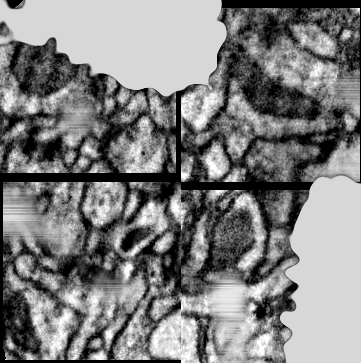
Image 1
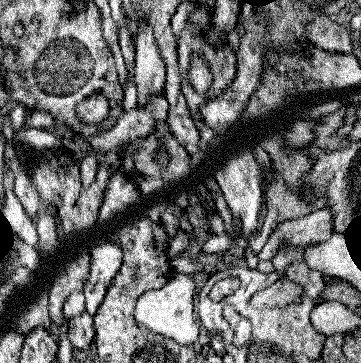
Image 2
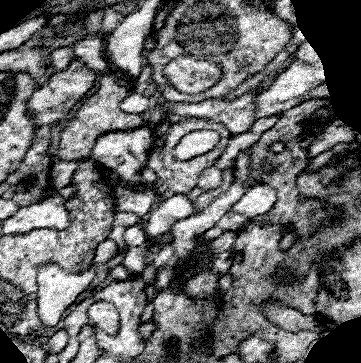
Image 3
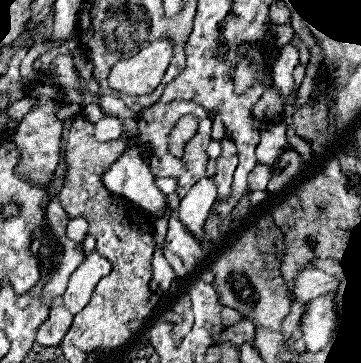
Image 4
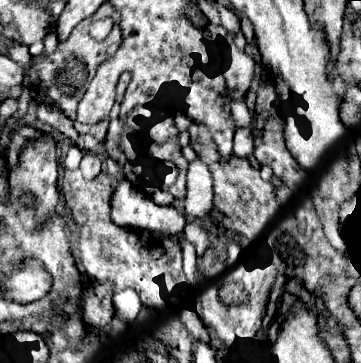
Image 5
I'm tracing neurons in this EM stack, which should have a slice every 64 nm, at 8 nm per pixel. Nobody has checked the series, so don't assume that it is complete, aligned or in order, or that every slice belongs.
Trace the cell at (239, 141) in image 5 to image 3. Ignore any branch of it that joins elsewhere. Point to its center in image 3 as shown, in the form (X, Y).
(232, 222)

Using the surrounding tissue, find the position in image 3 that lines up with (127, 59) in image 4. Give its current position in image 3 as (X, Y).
(190, 58)

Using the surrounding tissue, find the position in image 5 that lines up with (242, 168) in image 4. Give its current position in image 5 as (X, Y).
(222, 146)

